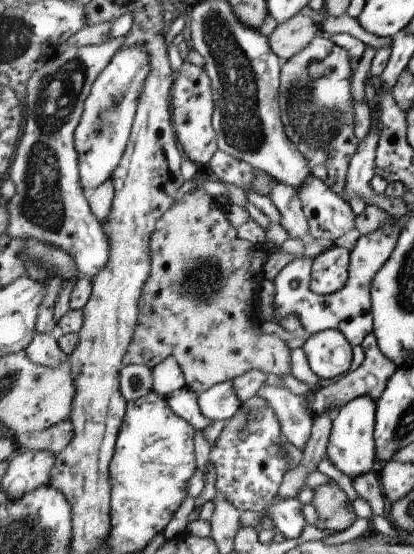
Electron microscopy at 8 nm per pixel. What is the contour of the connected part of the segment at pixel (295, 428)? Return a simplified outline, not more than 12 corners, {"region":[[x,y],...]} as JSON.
{"region":[[265,382],[284,438],[303,452],[315,424],[307,395]]}

